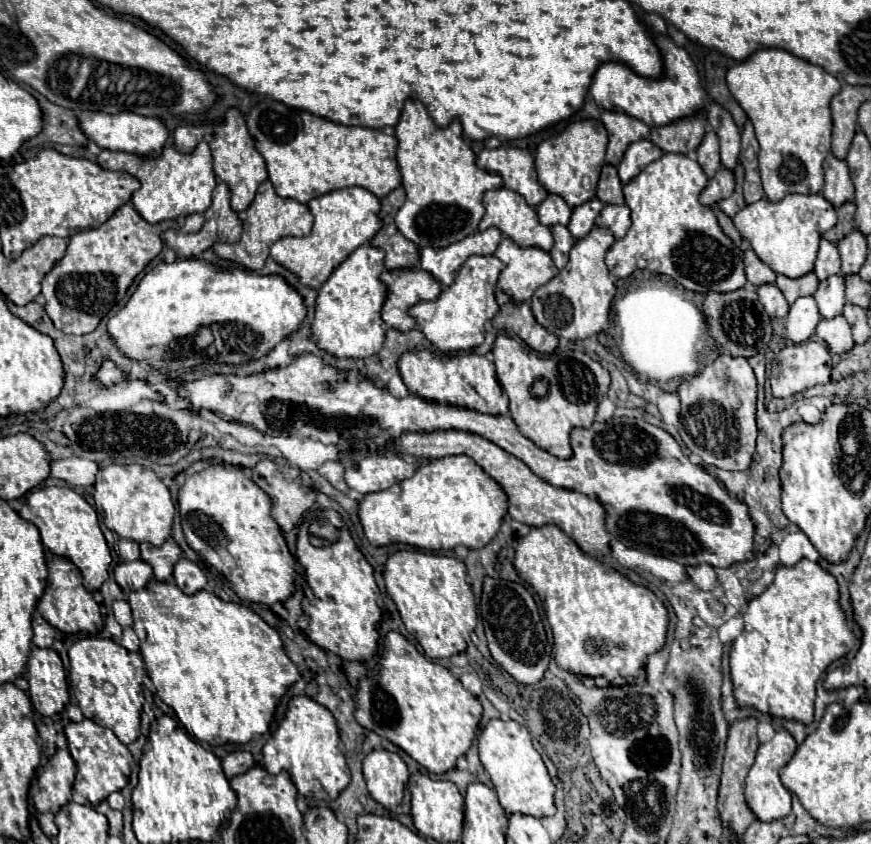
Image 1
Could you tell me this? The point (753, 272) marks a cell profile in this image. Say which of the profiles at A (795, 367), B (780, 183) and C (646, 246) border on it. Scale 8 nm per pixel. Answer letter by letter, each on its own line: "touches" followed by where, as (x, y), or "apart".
A: apart
B: apart
C: touches (744, 266)

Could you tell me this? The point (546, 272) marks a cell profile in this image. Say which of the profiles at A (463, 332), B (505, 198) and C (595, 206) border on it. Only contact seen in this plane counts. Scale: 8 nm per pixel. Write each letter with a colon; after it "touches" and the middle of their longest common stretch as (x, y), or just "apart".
A: touches (501, 269)
B: touches (525, 245)
C: apart

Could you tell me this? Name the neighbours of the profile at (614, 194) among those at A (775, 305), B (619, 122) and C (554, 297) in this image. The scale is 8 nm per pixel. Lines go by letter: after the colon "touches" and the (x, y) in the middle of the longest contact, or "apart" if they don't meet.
A: apart
B: touches (612, 163)
C: apart

